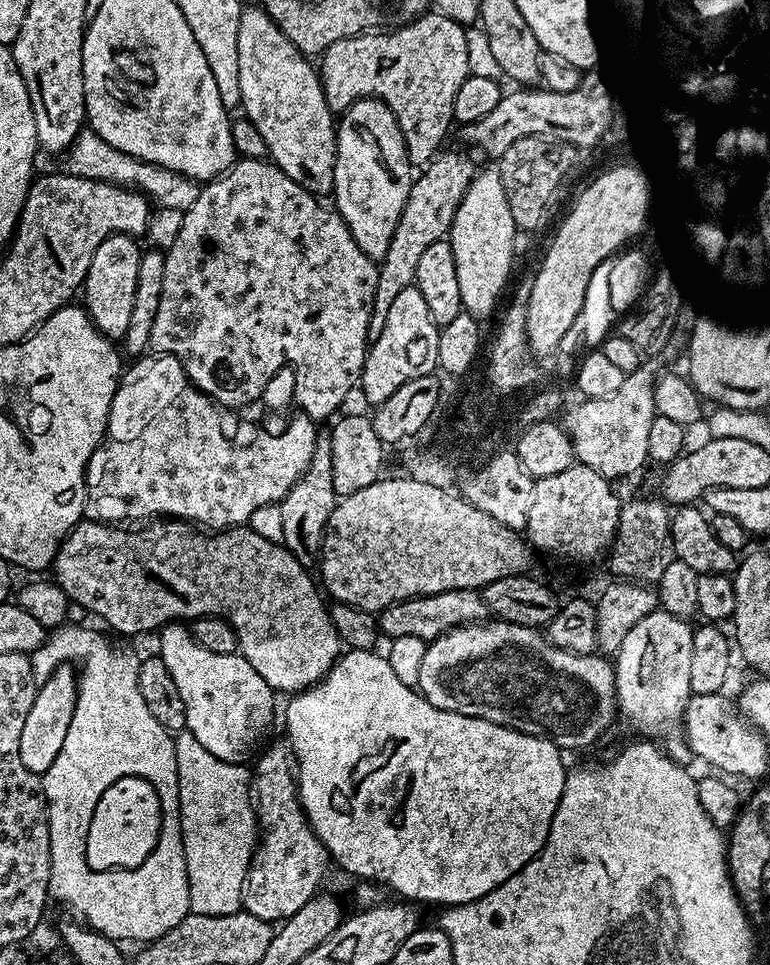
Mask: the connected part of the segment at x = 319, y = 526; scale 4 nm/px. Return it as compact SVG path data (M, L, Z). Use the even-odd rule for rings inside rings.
M317 431L316 449L310 458L310 466L306 466L304 473L278 504L282 514L283 545L303 568L309 570L315 569L321 559L324 533L338 503L334 490L334 458L330 458L331 437L331 431Z

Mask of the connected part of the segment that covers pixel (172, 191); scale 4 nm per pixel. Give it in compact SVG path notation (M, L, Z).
M91 130L78 134L78 138L66 153L66 159L71 175L89 176L92 180L133 189L147 197L156 208L172 207L187 210L196 201L201 190L201 185L197 181L180 176L177 172L159 168L156 164L148 164L145 160L127 156L125 152L110 146L110 142L106 142L97 132Z

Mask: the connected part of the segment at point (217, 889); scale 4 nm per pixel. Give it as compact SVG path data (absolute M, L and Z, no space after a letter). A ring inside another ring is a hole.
M187 730L175 733L176 741L176 769L178 770L178 794L180 795L180 833L184 839L184 861L188 871L188 903L191 911L198 915L230 915L241 911L242 889L248 879L248 865L252 863L252 853L256 851L258 843L258 817L253 801L250 799L250 772L244 769L240 762L220 760L194 734Z

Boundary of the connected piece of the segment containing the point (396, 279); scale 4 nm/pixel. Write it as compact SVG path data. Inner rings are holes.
M444 150L421 172L424 173L421 176L419 173L412 181L407 204L403 208L398 226L395 227L390 249L380 261L377 269L379 278L375 284L374 302L372 303L370 322L367 326L367 336L370 340L376 339L382 332L394 299L402 290L415 283L418 258L422 258L426 246L434 246L434 242L443 240L449 235L454 214L474 175L474 167L472 168L471 162L462 153L445 152Z

